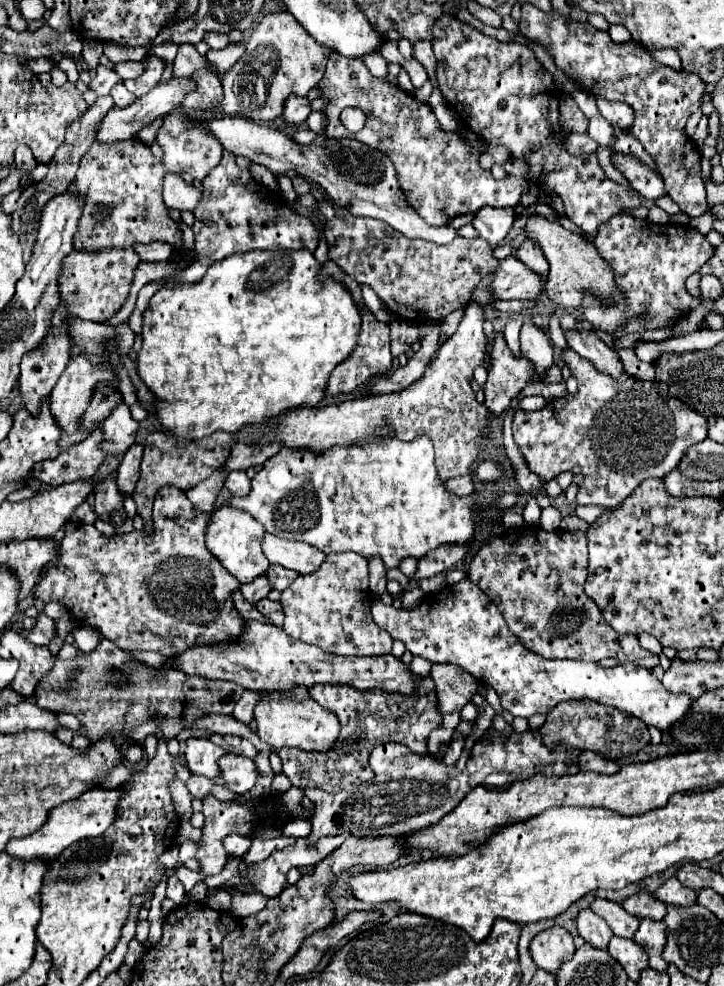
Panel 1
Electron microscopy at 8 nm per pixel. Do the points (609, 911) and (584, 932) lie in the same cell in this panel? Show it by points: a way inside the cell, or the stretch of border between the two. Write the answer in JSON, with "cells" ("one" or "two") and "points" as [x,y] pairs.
{"cells":"two","points":[[589,908],[609,924],[614,935]]}

